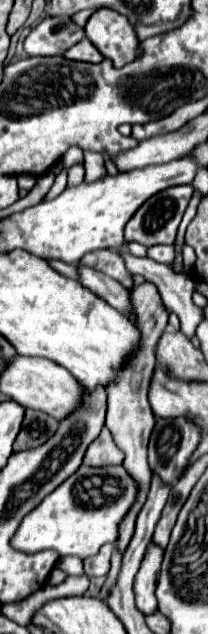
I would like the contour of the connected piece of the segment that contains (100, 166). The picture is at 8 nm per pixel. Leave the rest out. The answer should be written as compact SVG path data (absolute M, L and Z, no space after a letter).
M84 151L84 169L86 169L86 177L84 181L92 183L98 179L104 179L104 175L108 175L106 167L104 167L104 159L92 151Z

